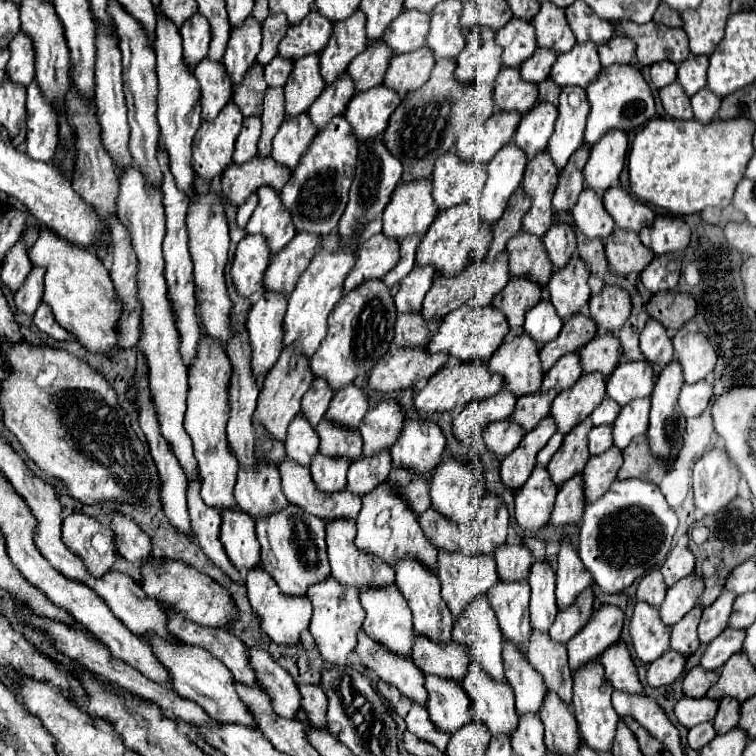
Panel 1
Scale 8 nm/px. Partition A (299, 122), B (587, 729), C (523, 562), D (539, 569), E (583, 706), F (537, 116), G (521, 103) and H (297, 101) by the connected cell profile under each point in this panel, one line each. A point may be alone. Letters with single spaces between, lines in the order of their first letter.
A
B E
C
D
F
G
H

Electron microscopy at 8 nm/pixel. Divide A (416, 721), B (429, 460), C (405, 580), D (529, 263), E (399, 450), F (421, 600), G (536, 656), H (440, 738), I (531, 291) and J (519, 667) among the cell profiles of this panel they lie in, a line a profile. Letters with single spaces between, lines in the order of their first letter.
A H
B E
C F
D
G
I
J

